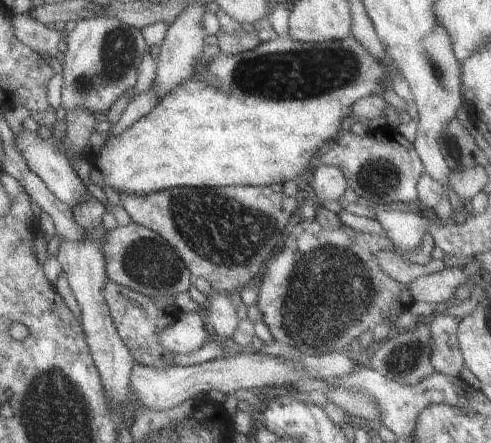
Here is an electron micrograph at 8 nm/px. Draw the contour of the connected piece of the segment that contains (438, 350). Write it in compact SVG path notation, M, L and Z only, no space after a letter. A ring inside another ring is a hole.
M436 313L429 319L429 336L431 336L431 342L433 342L433 346L431 346L431 354L429 354L429 360L431 361L431 366L433 367L434 372L453 377L460 376L460 371L464 366L464 360L457 342L457 327L459 326L459 322L463 322L463 318L453 316L453 314L444 315Z

